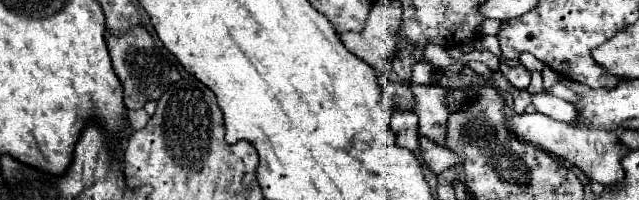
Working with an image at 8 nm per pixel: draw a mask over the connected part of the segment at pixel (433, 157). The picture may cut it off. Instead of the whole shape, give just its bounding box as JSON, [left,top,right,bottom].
[419,138,462,174]

